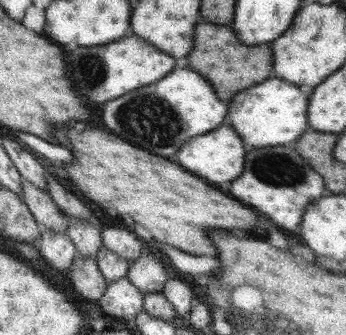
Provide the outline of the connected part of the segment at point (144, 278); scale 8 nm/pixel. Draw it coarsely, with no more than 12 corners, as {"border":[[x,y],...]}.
{"border":[[145,249],[130,263],[127,278],[146,294],[162,291],[168,273]]}

